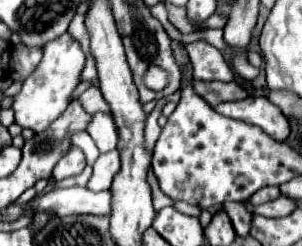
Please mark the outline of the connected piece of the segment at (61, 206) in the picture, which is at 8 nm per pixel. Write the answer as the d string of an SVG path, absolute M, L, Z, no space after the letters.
M62 188L50 190L42 198L34 200L32 204L36 210L50 210L58 216L72 216L72 214L94 214L94 216L108 216L112 210L112 192L92 192L88 188Z

